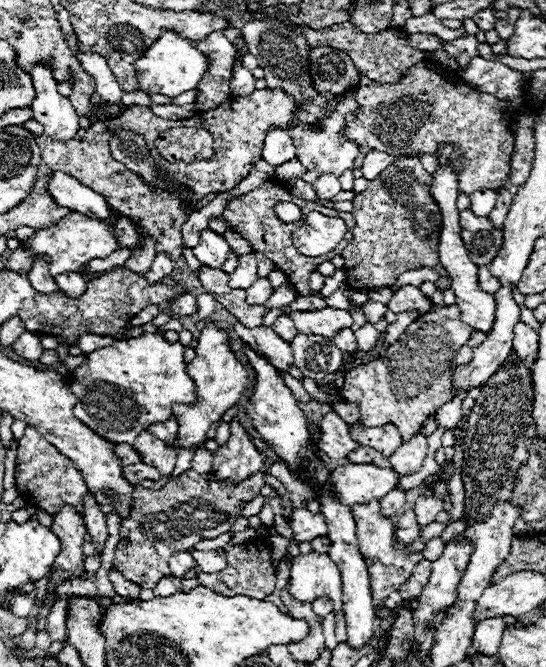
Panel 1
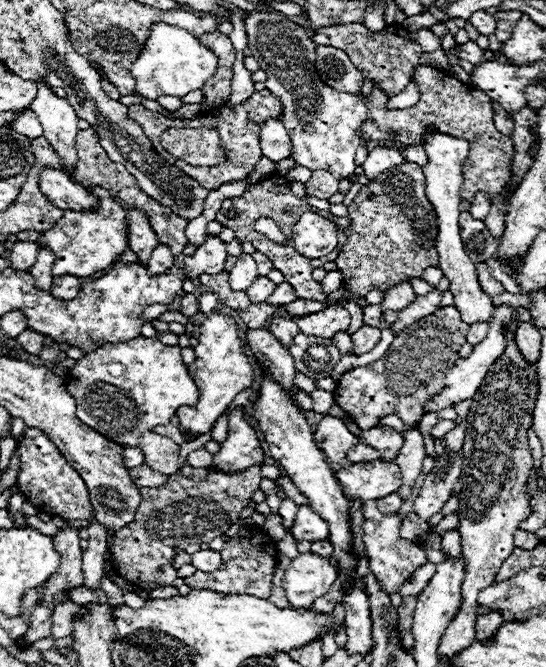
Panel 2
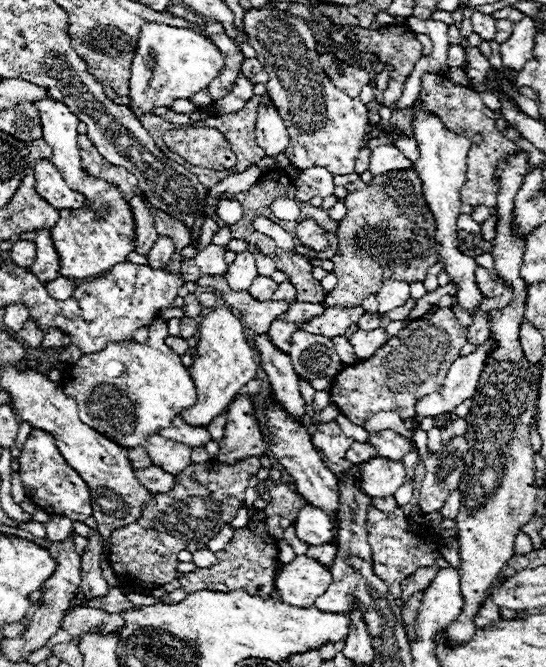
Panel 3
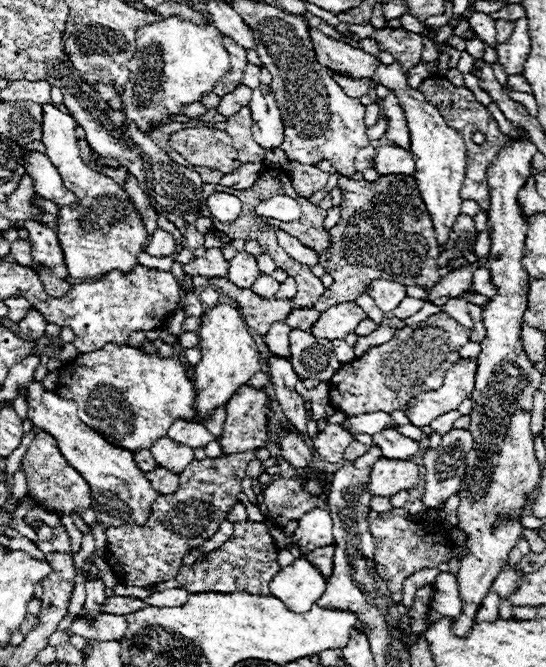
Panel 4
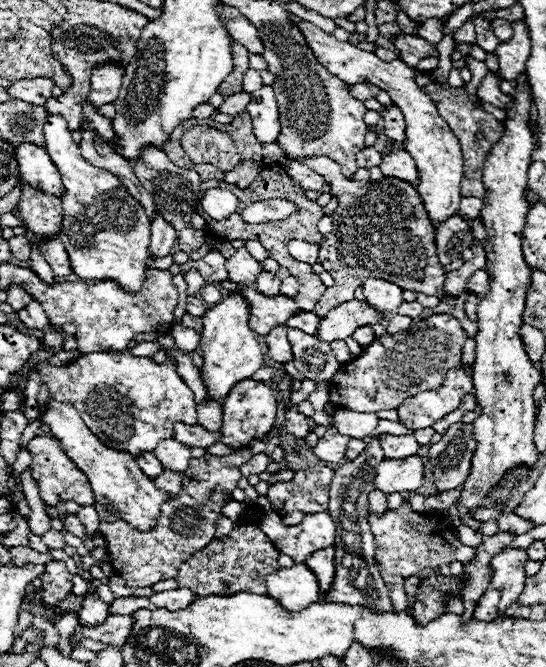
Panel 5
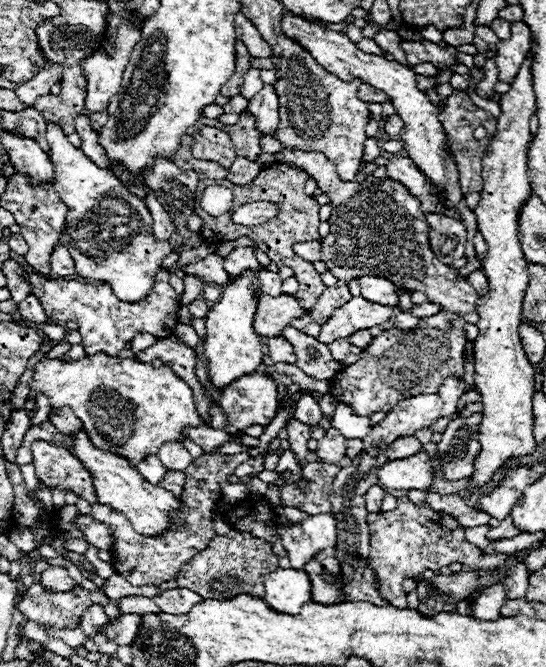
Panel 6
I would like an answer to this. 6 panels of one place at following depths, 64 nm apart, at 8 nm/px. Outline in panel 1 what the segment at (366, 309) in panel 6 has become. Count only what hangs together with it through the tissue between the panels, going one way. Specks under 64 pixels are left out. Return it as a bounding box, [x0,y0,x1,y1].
[290,306,352,338]

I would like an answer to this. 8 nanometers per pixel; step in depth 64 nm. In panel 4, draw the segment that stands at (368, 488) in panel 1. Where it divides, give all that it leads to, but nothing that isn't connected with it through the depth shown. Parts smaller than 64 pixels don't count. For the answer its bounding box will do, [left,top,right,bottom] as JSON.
[370,458,418,496]

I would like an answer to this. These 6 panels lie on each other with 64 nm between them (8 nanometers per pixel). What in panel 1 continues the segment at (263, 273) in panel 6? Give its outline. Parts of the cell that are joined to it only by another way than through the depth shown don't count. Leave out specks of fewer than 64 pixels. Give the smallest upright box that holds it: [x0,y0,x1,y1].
[246,278,274,306]

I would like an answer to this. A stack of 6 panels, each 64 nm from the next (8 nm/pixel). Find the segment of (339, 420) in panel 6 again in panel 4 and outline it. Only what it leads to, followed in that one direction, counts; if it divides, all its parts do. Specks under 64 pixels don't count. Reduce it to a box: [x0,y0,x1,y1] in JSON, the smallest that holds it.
[343,412,398,435]

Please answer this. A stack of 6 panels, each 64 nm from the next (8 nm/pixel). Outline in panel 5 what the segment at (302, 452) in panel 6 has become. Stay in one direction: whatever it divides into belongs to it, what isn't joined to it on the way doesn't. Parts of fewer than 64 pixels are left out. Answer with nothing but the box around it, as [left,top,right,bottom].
[286,406,310,440]

